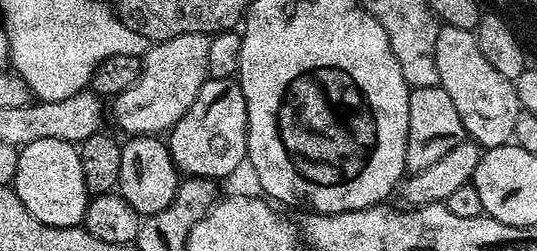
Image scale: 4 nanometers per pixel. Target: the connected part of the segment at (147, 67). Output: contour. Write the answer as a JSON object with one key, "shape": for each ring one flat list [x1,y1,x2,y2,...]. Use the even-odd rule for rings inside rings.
{"shape":[[186,34,173,36,164,42,154,43,147,53,142,55,141,69,137,80,128,90,114,95,109,114,124,130,124,135,141,134,162,135,185,116,189,104,201,92,201,84,206,82,207,57,209,56,210,37,206,34]]}

